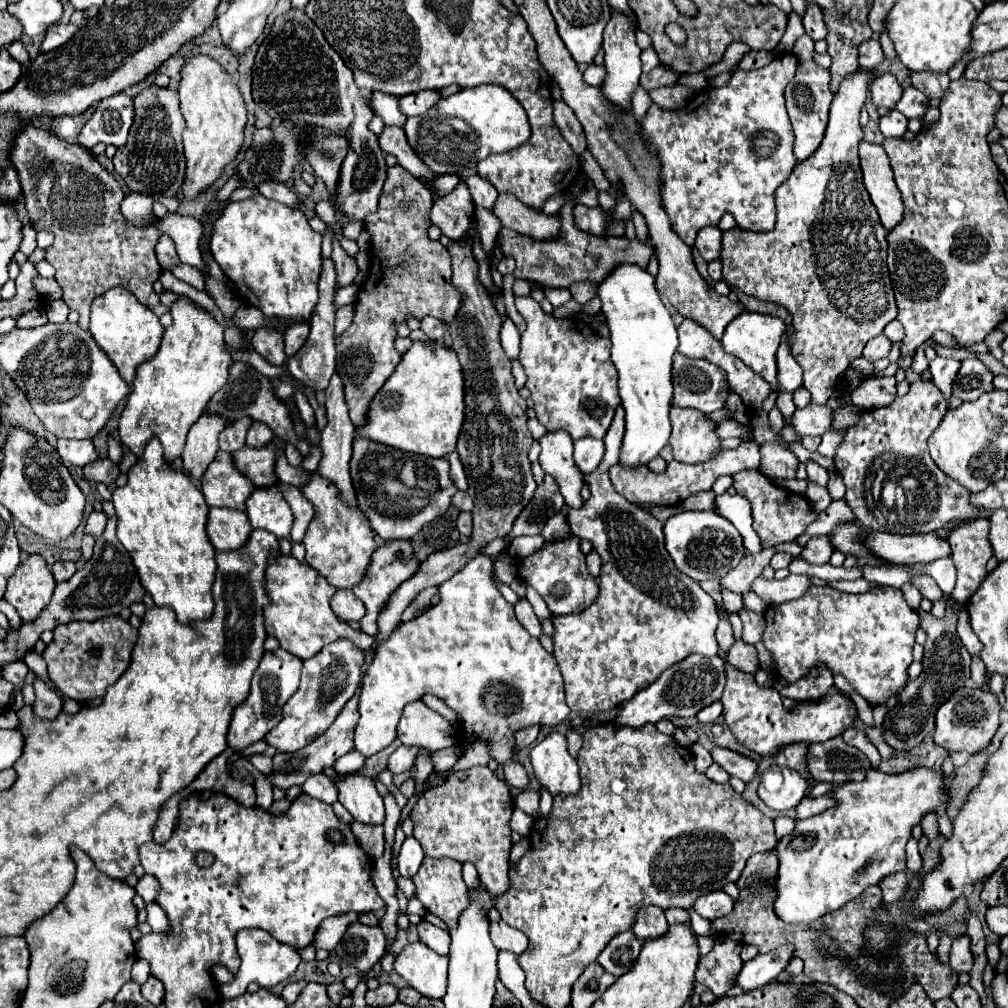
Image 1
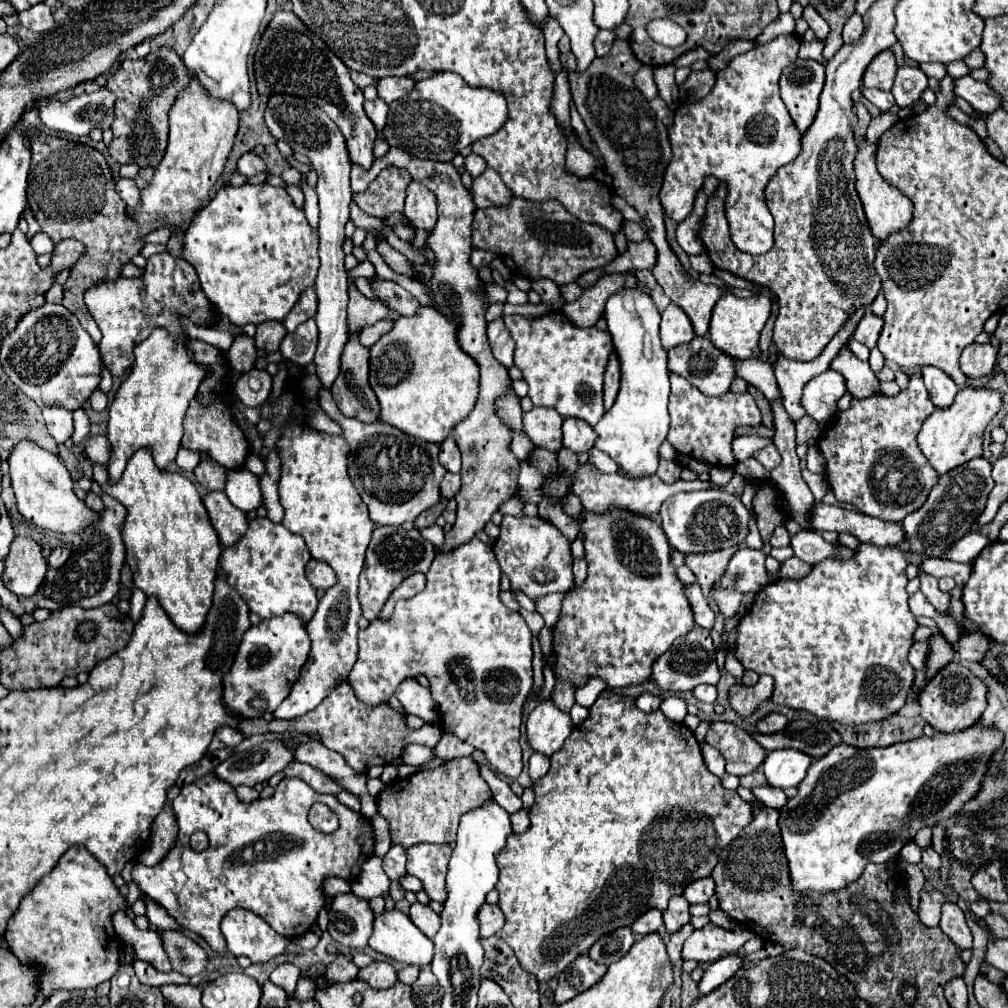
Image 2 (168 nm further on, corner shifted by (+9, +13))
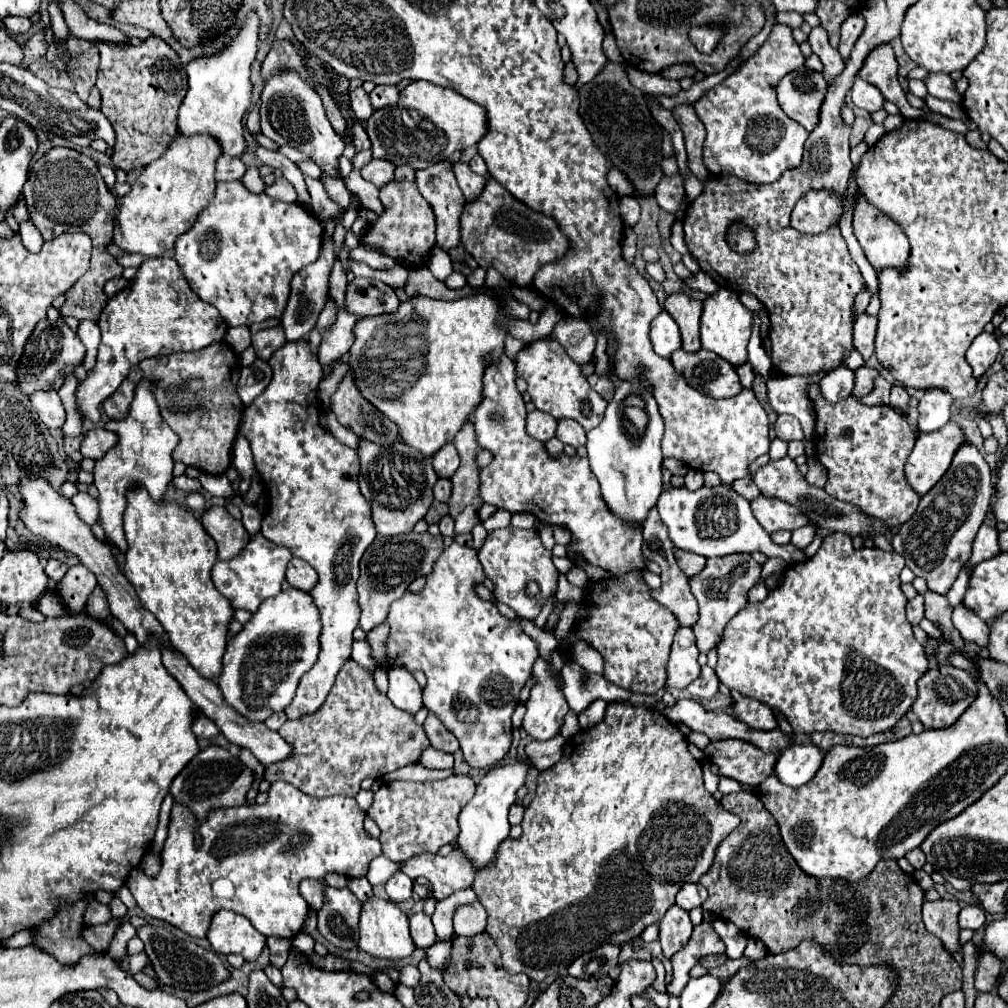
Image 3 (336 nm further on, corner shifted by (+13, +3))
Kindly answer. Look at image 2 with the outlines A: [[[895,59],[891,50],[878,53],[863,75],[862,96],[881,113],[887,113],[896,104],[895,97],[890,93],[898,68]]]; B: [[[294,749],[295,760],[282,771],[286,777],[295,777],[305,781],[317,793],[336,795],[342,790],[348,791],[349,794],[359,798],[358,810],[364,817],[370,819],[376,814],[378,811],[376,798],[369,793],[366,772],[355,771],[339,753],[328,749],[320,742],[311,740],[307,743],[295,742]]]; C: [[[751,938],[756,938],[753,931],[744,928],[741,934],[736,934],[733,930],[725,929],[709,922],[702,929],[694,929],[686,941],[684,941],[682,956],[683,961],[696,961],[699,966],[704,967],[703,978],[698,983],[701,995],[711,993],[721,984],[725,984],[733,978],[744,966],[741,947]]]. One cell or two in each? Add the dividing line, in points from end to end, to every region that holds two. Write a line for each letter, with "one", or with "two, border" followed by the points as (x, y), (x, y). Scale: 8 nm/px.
A: two, border (862, 87), (876, 87), (889, 91)
B: two, border (295, 760), (315, 766), (342, 789)
C: two, border (739, 953), (730, 952), (704, 967)

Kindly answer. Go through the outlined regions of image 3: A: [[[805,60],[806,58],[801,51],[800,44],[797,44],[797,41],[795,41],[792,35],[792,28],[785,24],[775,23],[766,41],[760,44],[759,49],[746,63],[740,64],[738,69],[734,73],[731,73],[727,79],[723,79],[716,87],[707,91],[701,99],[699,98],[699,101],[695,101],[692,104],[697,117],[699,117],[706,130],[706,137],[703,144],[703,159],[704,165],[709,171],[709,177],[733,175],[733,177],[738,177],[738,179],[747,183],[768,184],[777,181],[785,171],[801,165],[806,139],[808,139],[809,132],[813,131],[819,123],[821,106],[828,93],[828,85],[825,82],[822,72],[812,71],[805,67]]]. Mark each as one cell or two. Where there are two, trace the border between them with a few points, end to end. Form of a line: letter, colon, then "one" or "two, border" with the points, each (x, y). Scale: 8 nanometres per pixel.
A: two, border (804, 66), (790, 71), (777, 84), (775, 91), (780, 107), (808, 132)

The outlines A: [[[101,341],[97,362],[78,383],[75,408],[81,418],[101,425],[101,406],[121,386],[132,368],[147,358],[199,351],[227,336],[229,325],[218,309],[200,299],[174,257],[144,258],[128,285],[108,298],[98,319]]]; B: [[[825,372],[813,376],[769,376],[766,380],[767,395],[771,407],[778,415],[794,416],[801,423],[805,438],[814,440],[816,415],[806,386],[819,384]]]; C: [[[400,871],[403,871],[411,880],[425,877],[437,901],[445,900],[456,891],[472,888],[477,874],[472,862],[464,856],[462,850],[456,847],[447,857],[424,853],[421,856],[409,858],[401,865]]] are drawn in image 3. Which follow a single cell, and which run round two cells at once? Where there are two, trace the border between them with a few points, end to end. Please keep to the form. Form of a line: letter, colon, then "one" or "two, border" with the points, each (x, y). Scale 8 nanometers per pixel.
A: one
B: one
C: one

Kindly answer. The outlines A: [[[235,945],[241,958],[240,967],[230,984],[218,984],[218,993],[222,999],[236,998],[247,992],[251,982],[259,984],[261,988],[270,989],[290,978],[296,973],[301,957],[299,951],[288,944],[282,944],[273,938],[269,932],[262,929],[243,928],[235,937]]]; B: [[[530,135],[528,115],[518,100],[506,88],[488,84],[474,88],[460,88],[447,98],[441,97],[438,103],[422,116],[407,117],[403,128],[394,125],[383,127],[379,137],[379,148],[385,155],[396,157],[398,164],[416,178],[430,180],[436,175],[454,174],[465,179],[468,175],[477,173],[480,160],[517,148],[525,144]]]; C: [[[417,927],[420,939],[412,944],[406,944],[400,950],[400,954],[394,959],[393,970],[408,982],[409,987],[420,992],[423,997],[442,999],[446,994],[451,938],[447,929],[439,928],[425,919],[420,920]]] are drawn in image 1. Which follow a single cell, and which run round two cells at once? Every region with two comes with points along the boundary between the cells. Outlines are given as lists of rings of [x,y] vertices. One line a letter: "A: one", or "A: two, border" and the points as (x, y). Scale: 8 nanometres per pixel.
A: one
B: two, border (403, 128), (407, 144), (437, 174)
C: two, border (419, 940), (436, 952), (447, 956)

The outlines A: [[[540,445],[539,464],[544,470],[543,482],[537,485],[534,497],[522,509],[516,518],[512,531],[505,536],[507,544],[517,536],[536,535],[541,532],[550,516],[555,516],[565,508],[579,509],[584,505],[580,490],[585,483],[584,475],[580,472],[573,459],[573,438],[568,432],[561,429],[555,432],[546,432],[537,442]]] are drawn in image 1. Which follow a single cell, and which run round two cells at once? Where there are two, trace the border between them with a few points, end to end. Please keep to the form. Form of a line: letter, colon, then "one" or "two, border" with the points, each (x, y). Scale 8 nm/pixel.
A: two, border (545, 474), (547, 473), (557, 484), (558, 491), (566, 507)

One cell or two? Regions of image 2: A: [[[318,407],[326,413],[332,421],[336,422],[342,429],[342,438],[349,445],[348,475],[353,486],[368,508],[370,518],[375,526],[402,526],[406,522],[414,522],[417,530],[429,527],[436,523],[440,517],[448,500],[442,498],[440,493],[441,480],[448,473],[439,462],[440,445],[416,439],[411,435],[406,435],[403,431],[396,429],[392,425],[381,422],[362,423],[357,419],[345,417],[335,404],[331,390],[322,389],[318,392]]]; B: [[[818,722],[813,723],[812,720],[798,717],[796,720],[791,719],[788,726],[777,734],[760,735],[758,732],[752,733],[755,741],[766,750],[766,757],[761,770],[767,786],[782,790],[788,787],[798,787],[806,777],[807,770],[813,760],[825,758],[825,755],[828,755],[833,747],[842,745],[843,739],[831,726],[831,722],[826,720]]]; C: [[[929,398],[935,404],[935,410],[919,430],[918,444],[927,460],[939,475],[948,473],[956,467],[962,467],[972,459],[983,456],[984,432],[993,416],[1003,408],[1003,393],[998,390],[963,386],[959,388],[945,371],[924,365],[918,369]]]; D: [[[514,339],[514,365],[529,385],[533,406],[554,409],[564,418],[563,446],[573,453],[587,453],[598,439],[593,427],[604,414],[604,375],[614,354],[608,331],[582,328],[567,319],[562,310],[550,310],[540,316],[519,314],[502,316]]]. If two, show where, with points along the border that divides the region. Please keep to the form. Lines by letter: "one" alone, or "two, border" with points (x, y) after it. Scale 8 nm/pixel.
A: two, border (441, 497), (434, 505), (427, 508), (413, 521)
B: two, border (766, 752), (778, 749), (793, 749), (807, 754), (814, 759)
C: two, border (960, 388), (948, 406), (935, 408)
D: two, border (564, 418), (569, 416), (582, 418), (592, 427)

